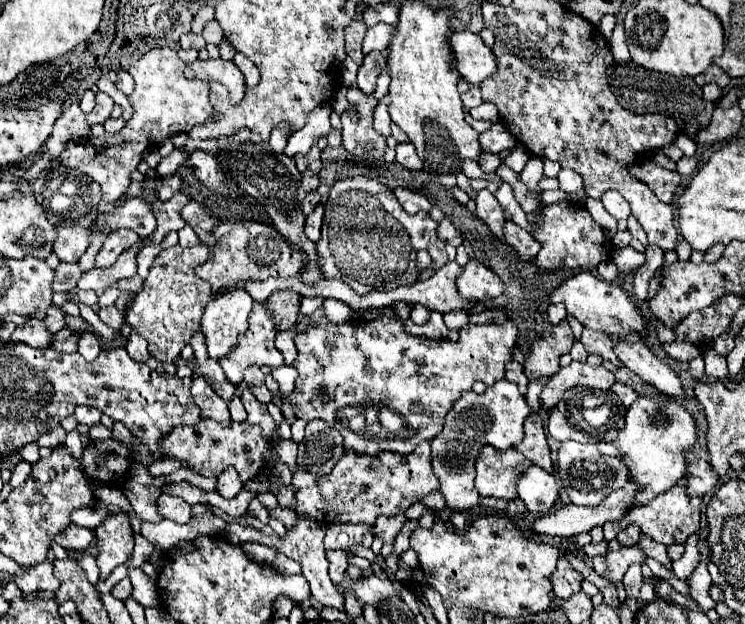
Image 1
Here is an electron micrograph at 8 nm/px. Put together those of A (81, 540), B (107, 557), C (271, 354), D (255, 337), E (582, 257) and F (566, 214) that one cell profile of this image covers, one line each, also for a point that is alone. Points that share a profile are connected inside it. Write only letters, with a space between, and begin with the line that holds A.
A
B
C D
E F

